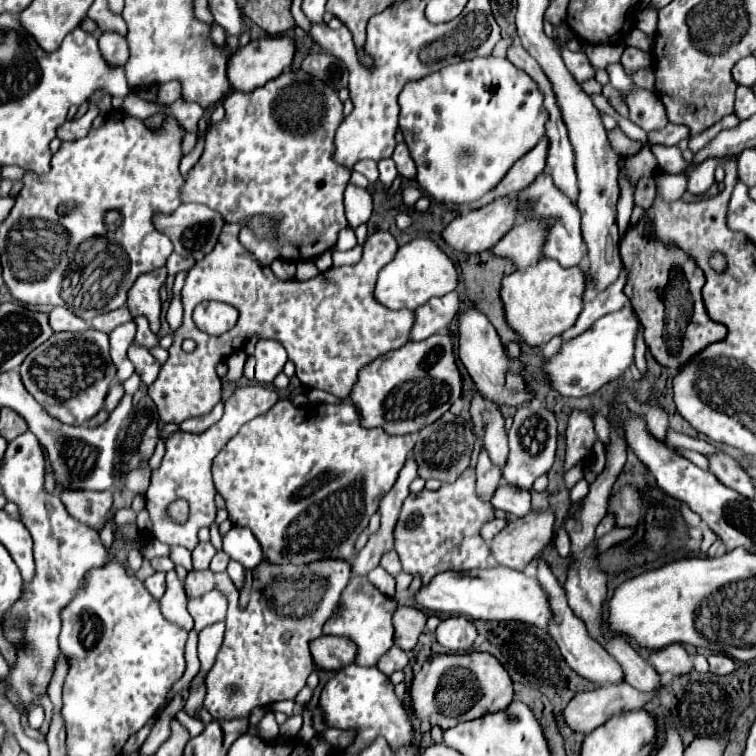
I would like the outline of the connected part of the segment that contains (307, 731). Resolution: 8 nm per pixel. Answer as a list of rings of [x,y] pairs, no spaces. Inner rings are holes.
[[[304,709],[304,725],[302,725],[302,729],[300,729],[300,733],[298,733],[298,739],[302,741],[302,743],[308,743],[312,737],[314,737],[314,727],[312,727],[312,713],[310,711],[306,711]]]

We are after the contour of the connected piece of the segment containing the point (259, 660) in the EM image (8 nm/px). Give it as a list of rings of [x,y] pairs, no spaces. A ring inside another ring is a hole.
[[[322,559],[322,563],[310,563],[310,567],[278,567],[280,569],[278,573],[274,565],[270,563],[262,563],[262,565],[268,567],[268,573],[266,573],[268,583],[258,583],[258,581],[254,583],[250,605],[244,611],[238,607],[238,589],[226,573],[214,573],[210,569],[188,571],[184,579],[188,597],[204,595],[206,591],[212,591],[212,589],[220,589],[228,597],[226,635],[218,651],[218,657],[206,675],[204,707],[214,719],[248,717],[254,707],[268,707],[276,701],[294,699],[300,693],[300,689],[306,685],[308,675],[314,671],[314,659],[312,659],[308,643],[322,635],[324,623],[330,619],[334,607],[340,601],[344,587],[350,581],[350,563],[342,563],[340,559]],[[286,631],[294,631],[294,639],[290,639],[288,645],[282,643],[282,633]]]

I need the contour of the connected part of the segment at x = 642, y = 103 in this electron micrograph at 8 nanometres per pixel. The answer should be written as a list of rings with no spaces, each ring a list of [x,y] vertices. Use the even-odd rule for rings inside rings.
[[[612,63],[606,67],[610,75],[610,85],[624,97],[628,105],[628,119],[642,127],[644,131],[660,131],[668,125],[666,111],[658,95],[648,89],[638,87],[626,73],[620,63]]]

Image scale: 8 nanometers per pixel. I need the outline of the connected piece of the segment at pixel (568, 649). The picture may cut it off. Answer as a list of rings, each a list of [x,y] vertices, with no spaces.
[[[538,561],[538,581],[542,583],[544,591],[550,595],[550,603],[554,607],[554,613],[558,613],[558,623],[554,623],[554,627],[550,627],[550,635],[554,637],[554,641],[558,643],[560,647],[560,653],[562,657],[566,659],[566,663],[584,679],[590,679],[594,683],[618,683],[622,681],[622,669],[618,667],[618,663],[594,641],[590,639],[584,623],[572,613],[572,609],[568,607],[566,603],[566,597],[564,597],[564,589],[558,585],[556,577],[552,575],[550,567],[544,563],[544,561]]]

